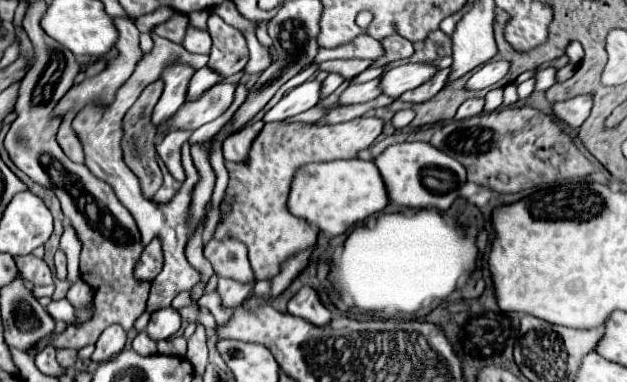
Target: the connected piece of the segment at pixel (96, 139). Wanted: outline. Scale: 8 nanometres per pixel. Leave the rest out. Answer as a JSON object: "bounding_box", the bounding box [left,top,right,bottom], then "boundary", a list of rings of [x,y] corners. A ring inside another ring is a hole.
{"bounding_box":[72,43,208,313],"boundary":[[[172,43],[172,59],[140,59],[130,75],[130,79],[116,91],[114,95],[114,101],[110,105],[102,105],[98,101],[90,101],[88,105],[82,107],[82,111],[76,115],[72,127],[76,131],[76,135],[80,137],[82,141],[82,147],[84,147],[84,155],[86,155],[86,161],[84,165],[90,169],[90,173],[94,173],[98,179],[104,179],[108,185],[114,187],[118,199],[122,201],[122,205],[134,215],[138,227],[140,227],[140,233],[142,233],[142,241],[148,241],[148,239],[160,239],[162,243],[162,251],[164,251],[164,267],[160,271],[160,275],[152,281],[152,287],[150,287],[150,297],[146,301],[146,311],[152,313],[156,309],[162,309],[162,307],[168,307],[170,301],[176,297],[176,293],[180,291],[188,291],[192,289],[200,275],[196,269],[190,267],[190,263],[186,261],[184,257],[184,245],[186,245],[186,207],[190,203],[190,191],[194,189],[196,181],[198,181],[198,171],[194,169],[194,163],[192,163],[192,157],[190,157],[190,143],[186,143],[182,147],[182,153],[184,153],[184,171],[186,171],[186,179],[180,187],[180,191],[164,205],[160,203],[154,203],[150,199],[144,197],[142,193],[142,187],[140,187],[140,181],[138,177],[130,171],[130,167],[124,163],[124,153],[122,153],[122,135],[124,135],[124,129],[122,129],[122,119],[126,115],[126,111],[134,105],[134,101],[138,99],[138,95],[142,93],[142,89],[160,79],[162,69],[166,65],[170,65],[170,61],[186,61],[190,63],[194,69],[200,69],[202,65],[208,65],[208,55],[198,55],[198,53],[190,53],[186,51],[182,45],[178,43]]]}

